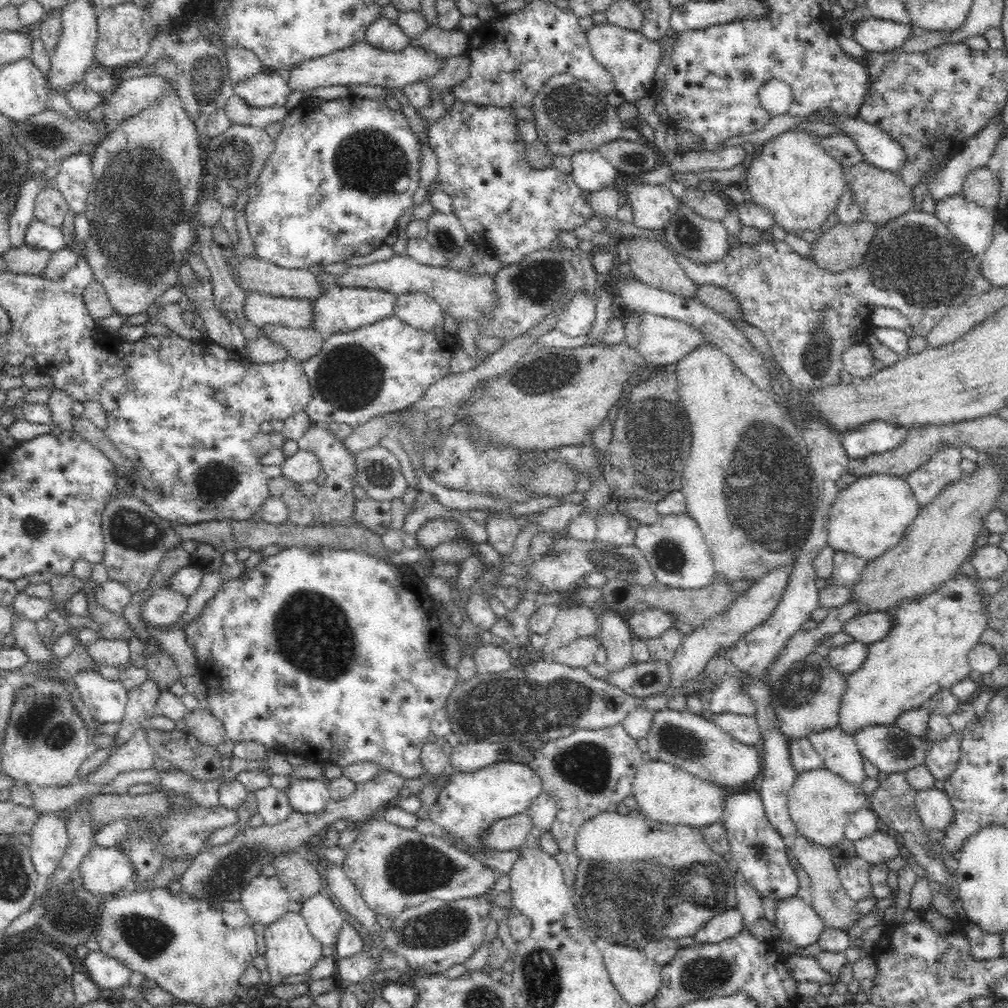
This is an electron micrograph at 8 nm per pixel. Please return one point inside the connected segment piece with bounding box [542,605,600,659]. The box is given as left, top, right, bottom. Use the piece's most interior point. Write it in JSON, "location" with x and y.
{"location":[571,623]}

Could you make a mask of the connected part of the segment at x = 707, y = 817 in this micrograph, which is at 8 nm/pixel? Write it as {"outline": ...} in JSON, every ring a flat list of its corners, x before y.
{"outline":[[651,760,635,770,632,795,638,801,638,810,646,818,660,824,685,825,702,828,721,820,725,808,724,788,696,778,693,774,667,762]]}

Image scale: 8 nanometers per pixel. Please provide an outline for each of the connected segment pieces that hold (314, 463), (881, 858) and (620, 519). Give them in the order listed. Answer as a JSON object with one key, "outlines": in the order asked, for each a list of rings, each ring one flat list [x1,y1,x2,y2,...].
{"outlines":[[[300,448,297,451,281,463,281,476,292,483,313,485,322,467,314,453]],[[885,829,874,832,867,838,854,841,856,856,863,858,869,864,886,863,900,854,904,848,900,838,892,838]],[[620,511,614,514,600,514,595,517,597,526,596,539,615,547,635,544,635,529,630,527,628,518]]]}

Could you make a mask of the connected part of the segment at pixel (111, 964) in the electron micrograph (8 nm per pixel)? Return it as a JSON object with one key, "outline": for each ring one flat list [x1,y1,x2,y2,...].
{"outline":[[90,951,84,958,84,964,92,981,105,990,125,986,131,974,124,963,100,951]]}

